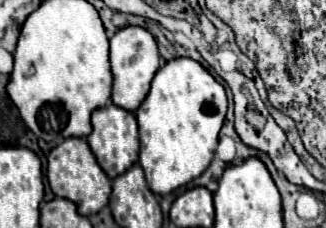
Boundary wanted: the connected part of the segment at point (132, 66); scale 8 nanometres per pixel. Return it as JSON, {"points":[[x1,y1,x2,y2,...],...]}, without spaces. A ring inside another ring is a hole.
{"points":[[125,27,111,37,111,71,113,71,113,103,127,111,135,111,149,93,151,79,159,69,159,51,153,35,145,27]]}

